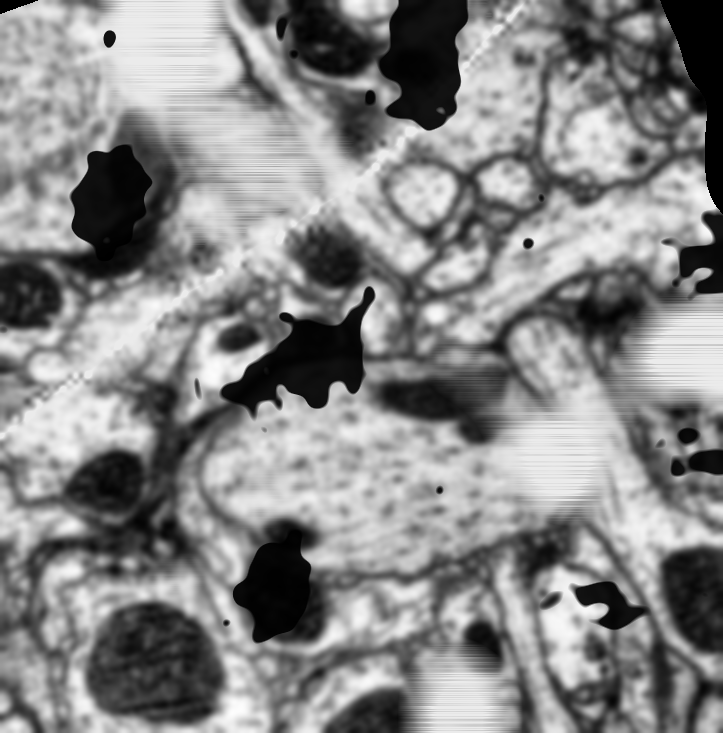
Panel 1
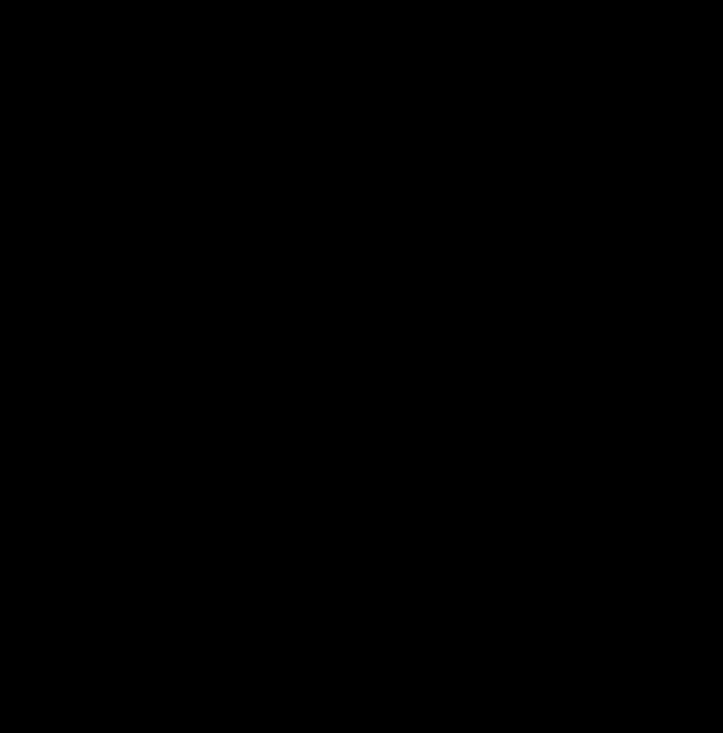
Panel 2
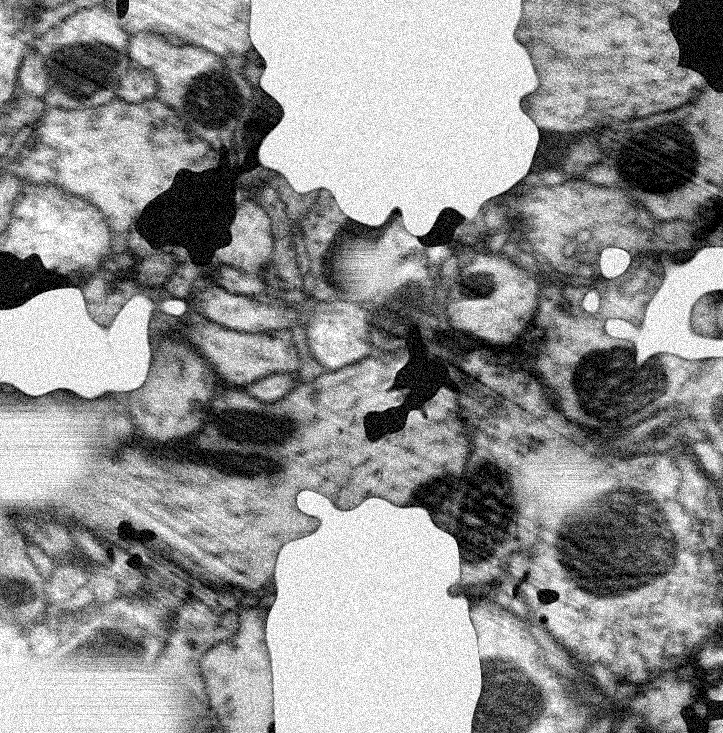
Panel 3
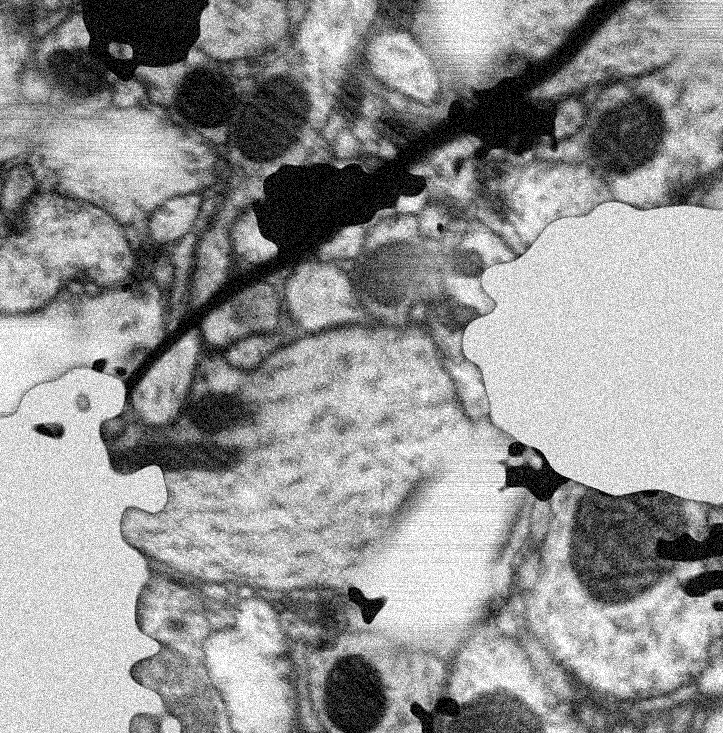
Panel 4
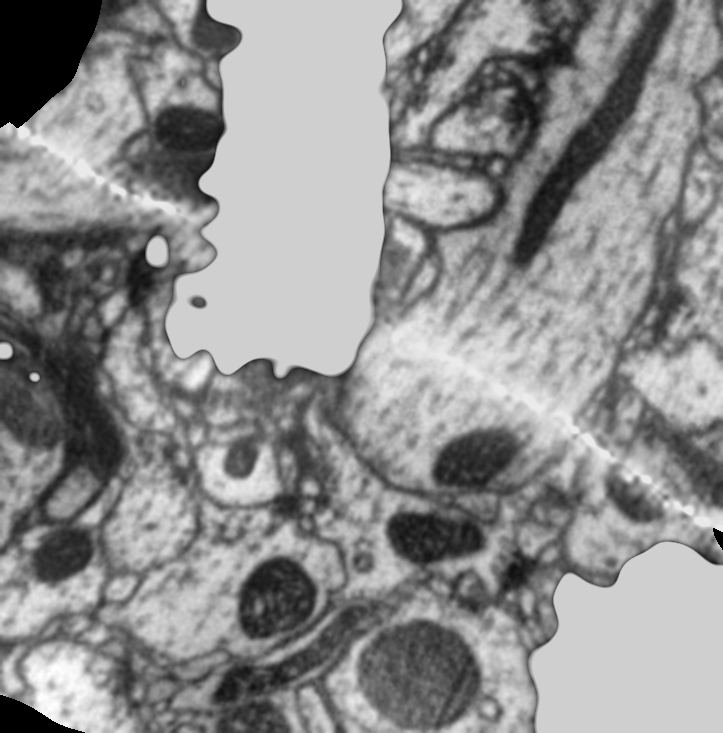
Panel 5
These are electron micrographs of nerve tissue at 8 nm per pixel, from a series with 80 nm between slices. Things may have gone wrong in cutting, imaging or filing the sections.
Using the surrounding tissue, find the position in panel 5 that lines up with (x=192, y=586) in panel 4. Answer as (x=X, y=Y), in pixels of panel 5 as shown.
(x=657, y=288)

